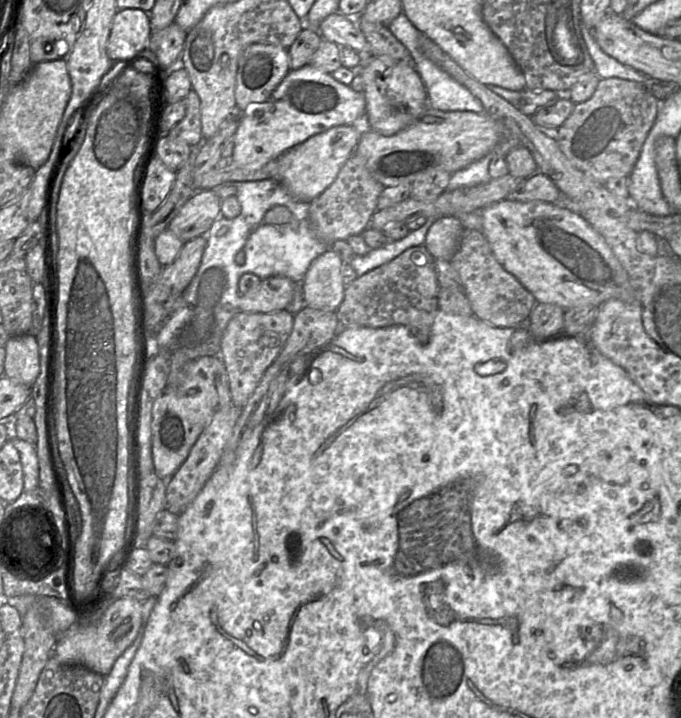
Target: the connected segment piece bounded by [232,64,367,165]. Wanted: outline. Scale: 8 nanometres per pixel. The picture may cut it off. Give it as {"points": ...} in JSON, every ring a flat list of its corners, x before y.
{"points":[[311,64,290,70,265,102,252,103,242,112,233,137,233,161,238,164,267,163,293,146,331,127,351,125,366,114,364,93,340,83]]}

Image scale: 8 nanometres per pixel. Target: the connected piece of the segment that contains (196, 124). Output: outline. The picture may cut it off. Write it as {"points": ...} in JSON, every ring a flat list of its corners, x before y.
{"points":[[191,90,182,101,186,108,185,117,167,135,190,146,196,146,202,142,201,102,194,90]]}

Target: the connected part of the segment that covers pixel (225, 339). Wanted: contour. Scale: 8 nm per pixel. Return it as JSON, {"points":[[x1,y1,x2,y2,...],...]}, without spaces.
{"points":[[287,309,272,313,237,312,227,324,221,339,220,356,229,377,233,404,244,408,264,376,281,353,290,336,294,316]]}

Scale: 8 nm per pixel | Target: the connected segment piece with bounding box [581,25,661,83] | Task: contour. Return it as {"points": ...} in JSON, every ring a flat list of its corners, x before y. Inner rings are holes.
{"points":[[581,25,581,33,595,66,594,73,596,73,601,79,620,78,637,83,645,83,649,80,661,81,650,78,606,54,598,45,593,36,592,30,587,29,583,25]]}

